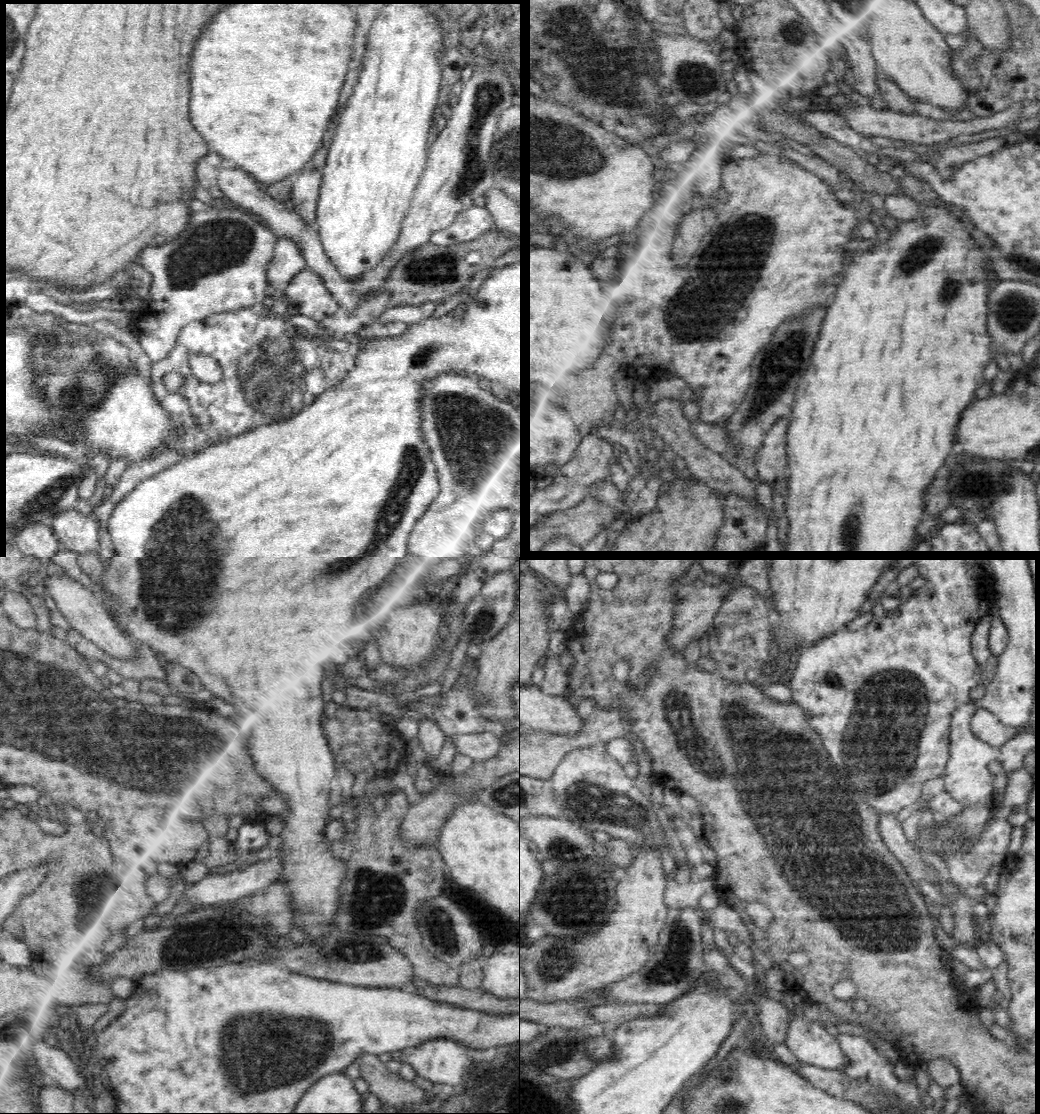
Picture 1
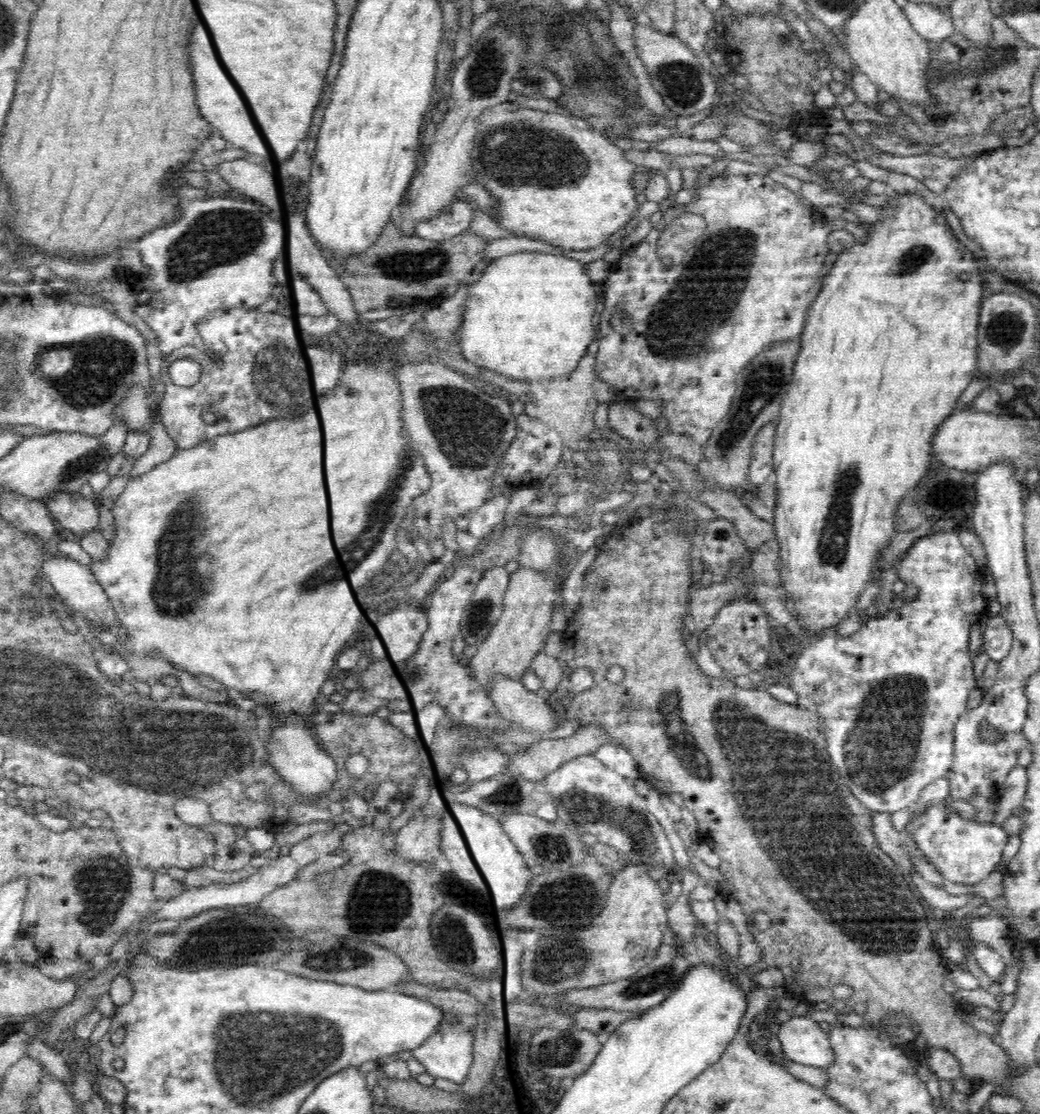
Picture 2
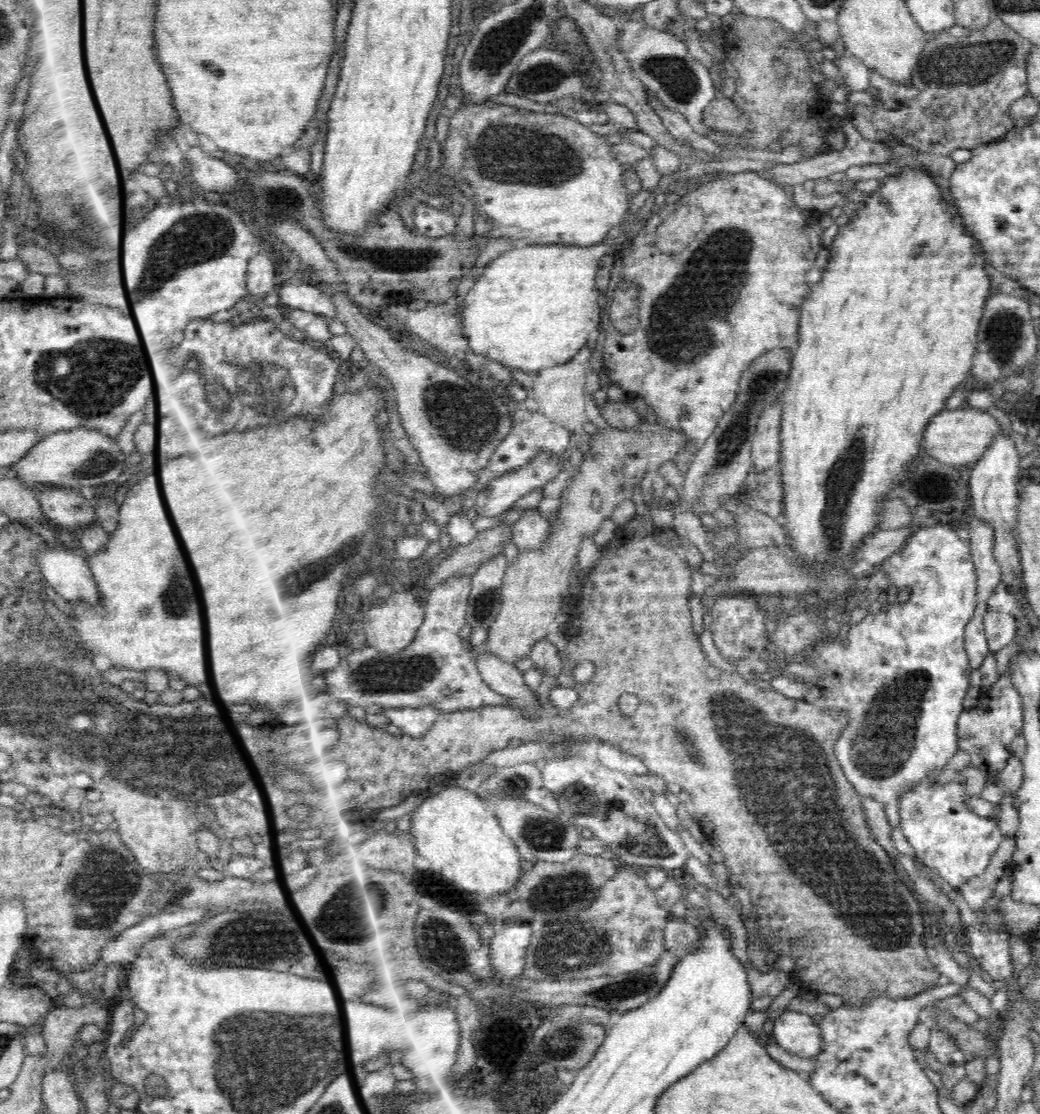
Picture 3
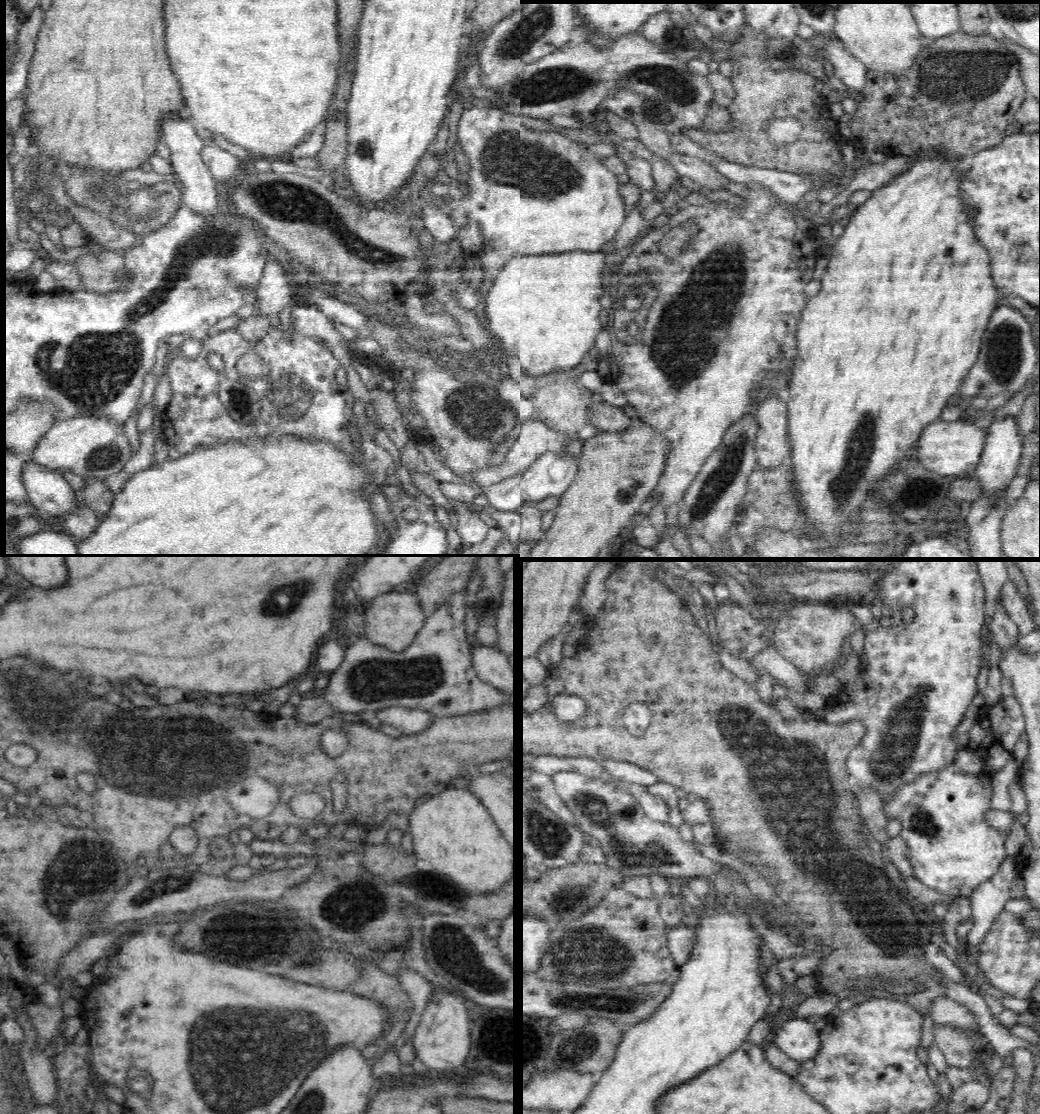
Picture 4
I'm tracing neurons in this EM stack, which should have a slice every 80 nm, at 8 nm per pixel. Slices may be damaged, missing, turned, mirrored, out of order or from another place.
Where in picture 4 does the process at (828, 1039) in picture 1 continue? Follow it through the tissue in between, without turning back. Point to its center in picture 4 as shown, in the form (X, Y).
(800, 1040)

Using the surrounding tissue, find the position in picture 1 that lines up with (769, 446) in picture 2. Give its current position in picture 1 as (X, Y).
(785, 434)

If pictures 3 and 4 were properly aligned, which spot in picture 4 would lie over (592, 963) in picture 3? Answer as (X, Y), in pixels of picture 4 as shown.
(601, 971)

